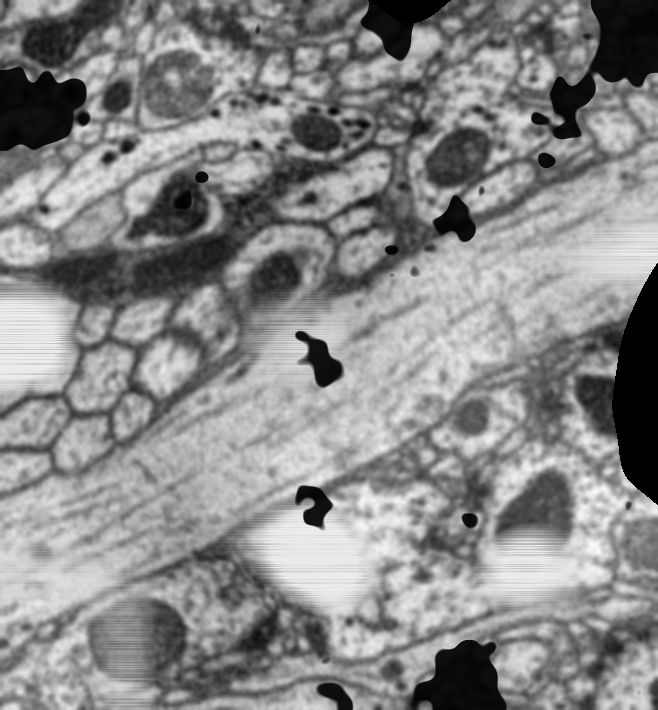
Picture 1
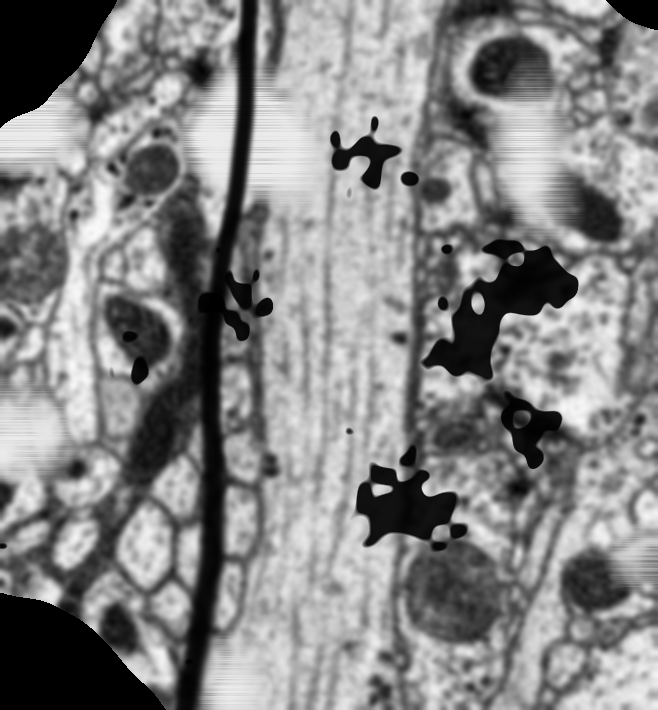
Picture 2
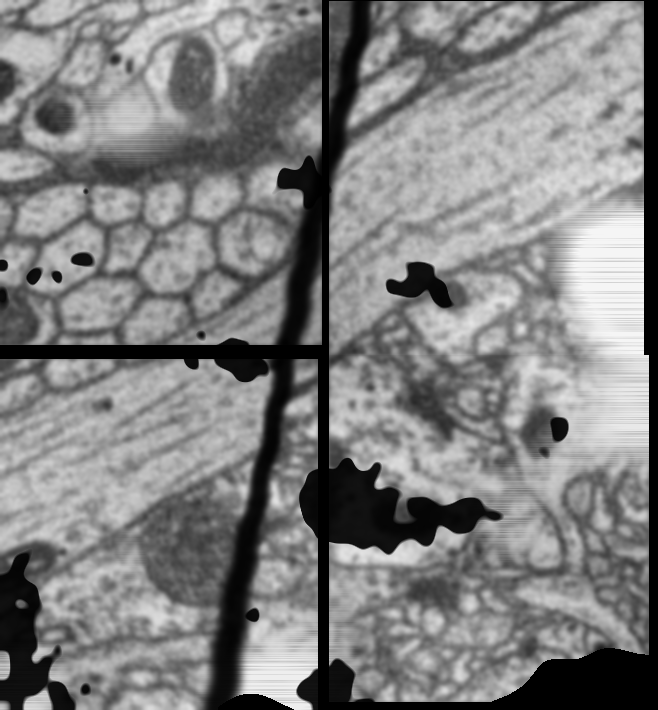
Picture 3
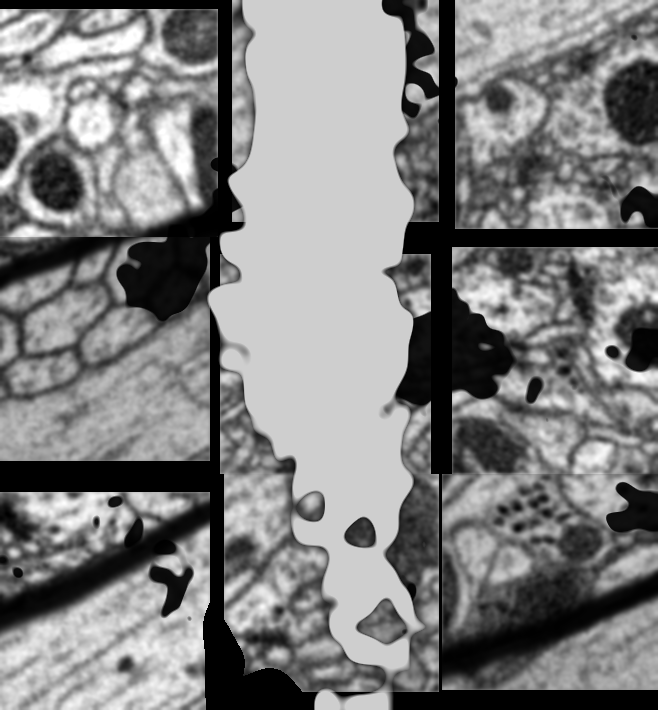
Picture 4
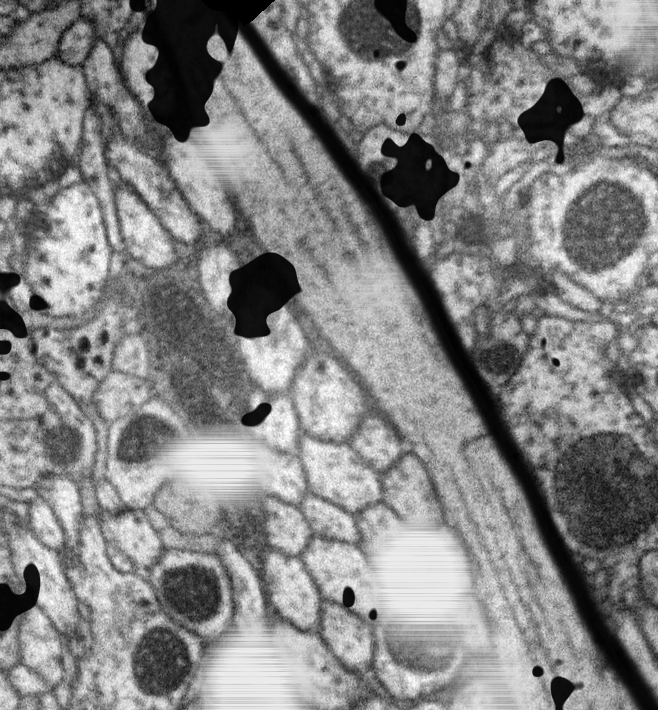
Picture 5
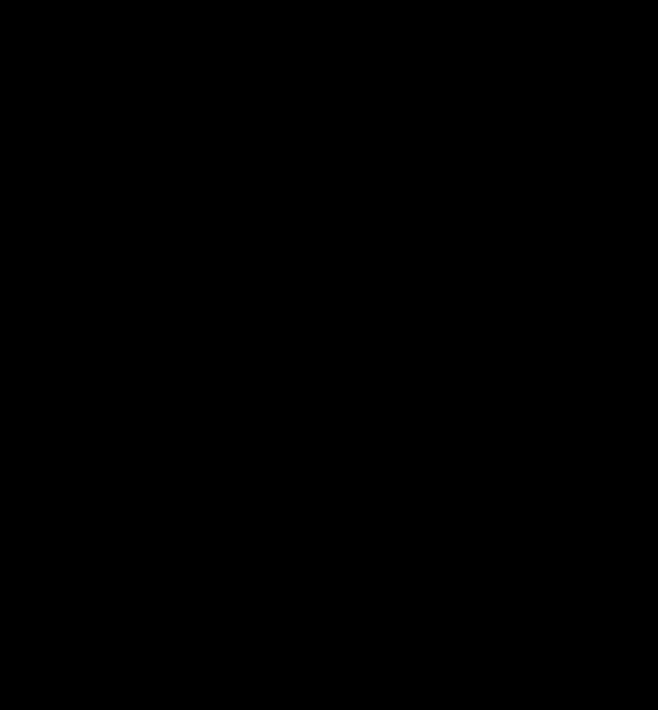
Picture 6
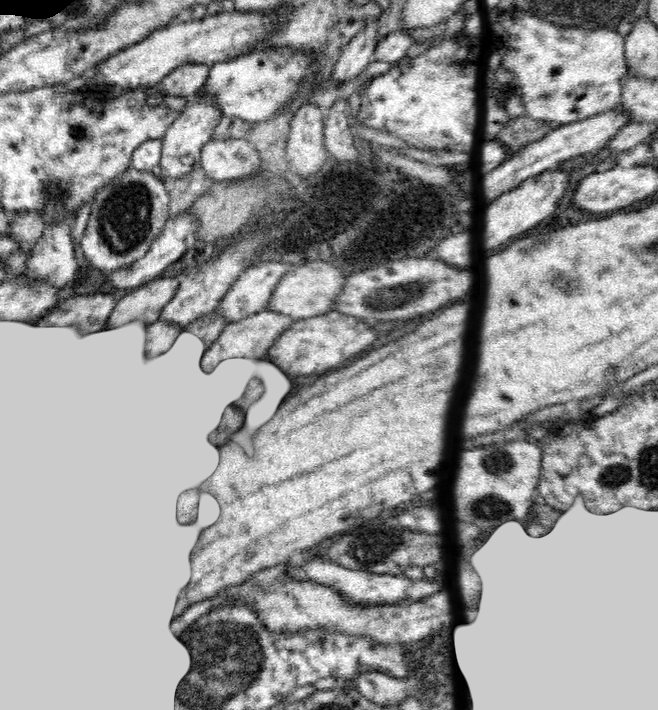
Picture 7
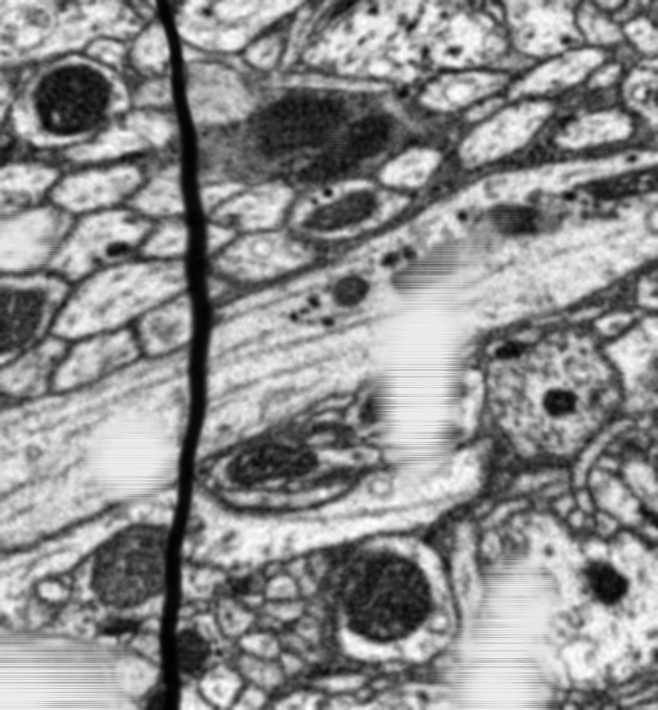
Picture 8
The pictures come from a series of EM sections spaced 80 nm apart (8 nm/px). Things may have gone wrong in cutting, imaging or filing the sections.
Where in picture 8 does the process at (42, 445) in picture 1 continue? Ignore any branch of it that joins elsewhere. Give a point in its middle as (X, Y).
(108, 300)

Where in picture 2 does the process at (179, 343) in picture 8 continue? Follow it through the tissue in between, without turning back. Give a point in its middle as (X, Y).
(234, 514)

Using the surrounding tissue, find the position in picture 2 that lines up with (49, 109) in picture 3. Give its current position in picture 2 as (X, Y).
(59, 466)

